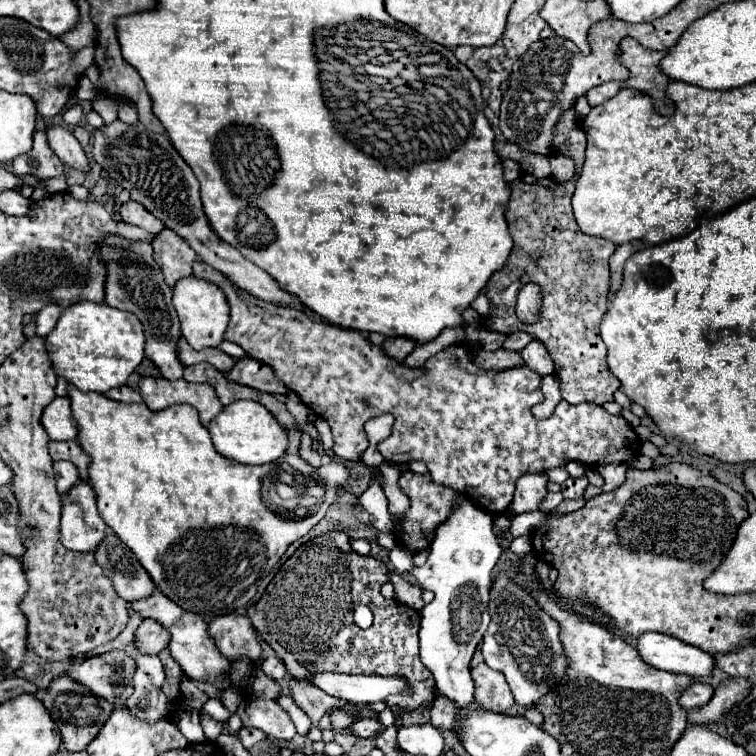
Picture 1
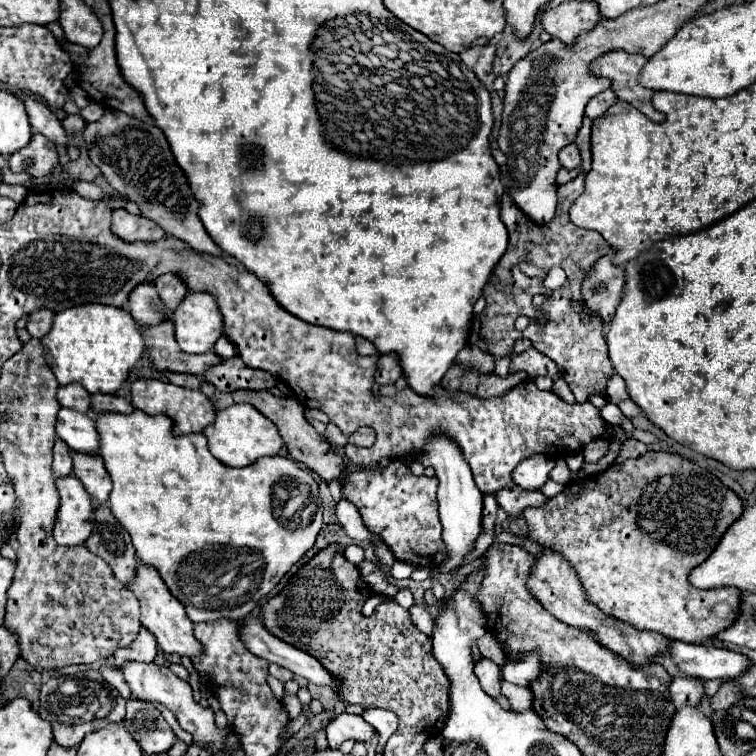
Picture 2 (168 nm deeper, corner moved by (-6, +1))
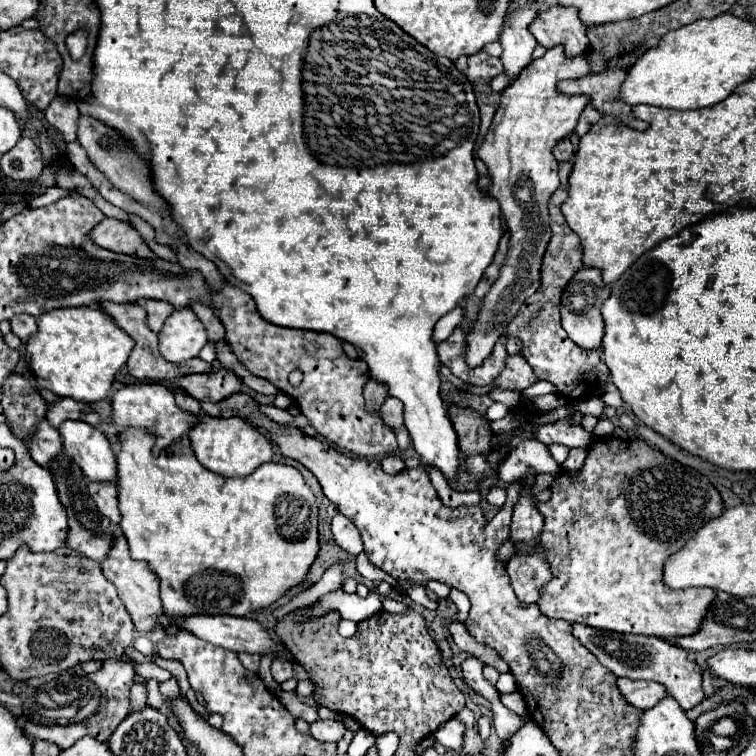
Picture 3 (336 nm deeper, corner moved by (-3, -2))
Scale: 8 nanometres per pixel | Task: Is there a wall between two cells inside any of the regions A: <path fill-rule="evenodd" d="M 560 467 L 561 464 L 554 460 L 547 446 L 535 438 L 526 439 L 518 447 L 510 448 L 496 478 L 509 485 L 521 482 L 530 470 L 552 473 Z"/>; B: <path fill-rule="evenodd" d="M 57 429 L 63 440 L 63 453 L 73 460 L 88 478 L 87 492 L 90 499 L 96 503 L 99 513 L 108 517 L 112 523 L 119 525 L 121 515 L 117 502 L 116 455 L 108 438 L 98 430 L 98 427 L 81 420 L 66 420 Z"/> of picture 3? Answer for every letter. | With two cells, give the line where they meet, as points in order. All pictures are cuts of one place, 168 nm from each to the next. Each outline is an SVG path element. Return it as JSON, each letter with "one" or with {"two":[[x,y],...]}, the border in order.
{"A":"one","B":{"two":[[88,481],[113,480],[115,482]]}}

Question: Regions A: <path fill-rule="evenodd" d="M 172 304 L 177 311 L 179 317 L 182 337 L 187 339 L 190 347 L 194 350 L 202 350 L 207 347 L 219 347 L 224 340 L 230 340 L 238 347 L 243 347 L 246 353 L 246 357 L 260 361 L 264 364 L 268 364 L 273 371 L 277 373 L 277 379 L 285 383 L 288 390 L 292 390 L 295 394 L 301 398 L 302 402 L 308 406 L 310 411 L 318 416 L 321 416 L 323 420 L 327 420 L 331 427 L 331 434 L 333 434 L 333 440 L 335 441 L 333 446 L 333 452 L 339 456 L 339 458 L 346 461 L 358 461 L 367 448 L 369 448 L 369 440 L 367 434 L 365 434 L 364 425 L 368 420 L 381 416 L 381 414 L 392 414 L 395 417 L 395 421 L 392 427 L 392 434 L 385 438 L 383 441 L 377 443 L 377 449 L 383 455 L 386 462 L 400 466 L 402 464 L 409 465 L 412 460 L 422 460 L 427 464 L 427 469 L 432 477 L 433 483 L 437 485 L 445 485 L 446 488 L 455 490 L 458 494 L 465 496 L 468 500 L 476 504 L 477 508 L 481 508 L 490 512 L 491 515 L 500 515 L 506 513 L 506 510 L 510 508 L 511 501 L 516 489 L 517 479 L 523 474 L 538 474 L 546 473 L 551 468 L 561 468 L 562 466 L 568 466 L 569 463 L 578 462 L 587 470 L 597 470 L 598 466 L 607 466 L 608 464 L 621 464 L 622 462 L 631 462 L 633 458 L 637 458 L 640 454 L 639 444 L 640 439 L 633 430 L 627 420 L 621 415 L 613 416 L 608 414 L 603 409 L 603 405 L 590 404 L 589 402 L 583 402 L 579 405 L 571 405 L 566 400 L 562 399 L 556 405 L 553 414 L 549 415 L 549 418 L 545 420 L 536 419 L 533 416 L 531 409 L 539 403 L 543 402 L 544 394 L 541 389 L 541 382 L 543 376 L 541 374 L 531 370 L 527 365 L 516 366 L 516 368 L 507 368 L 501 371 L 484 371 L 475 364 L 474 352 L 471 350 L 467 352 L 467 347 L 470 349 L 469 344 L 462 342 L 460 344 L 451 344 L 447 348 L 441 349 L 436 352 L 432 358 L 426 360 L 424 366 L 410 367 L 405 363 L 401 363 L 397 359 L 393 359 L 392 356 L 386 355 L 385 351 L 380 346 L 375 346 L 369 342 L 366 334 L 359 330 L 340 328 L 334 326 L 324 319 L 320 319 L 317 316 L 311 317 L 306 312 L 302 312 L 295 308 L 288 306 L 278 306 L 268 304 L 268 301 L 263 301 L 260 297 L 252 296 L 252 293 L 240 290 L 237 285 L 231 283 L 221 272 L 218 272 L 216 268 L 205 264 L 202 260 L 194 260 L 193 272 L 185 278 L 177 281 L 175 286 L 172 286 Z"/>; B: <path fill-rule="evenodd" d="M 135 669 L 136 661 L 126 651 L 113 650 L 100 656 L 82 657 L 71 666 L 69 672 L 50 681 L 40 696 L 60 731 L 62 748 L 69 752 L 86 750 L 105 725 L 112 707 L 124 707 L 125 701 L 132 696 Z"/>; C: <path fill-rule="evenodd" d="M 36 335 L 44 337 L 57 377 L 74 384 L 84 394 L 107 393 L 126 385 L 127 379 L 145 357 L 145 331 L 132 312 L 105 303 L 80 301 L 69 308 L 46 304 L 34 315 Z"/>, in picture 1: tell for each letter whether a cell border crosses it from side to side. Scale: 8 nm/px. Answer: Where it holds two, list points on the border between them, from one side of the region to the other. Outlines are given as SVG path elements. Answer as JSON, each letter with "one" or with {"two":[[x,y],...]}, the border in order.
{"A":{"two":[[192,272],[198,278],[214,283],[227,300],[229,320],[224,331],[224,339]]},"B":{"two":[[65,675],[83,684],[94,696],[106,700],[112,706]]},"C":{"two":[[64,308],[56,324],[43,336]]}}

